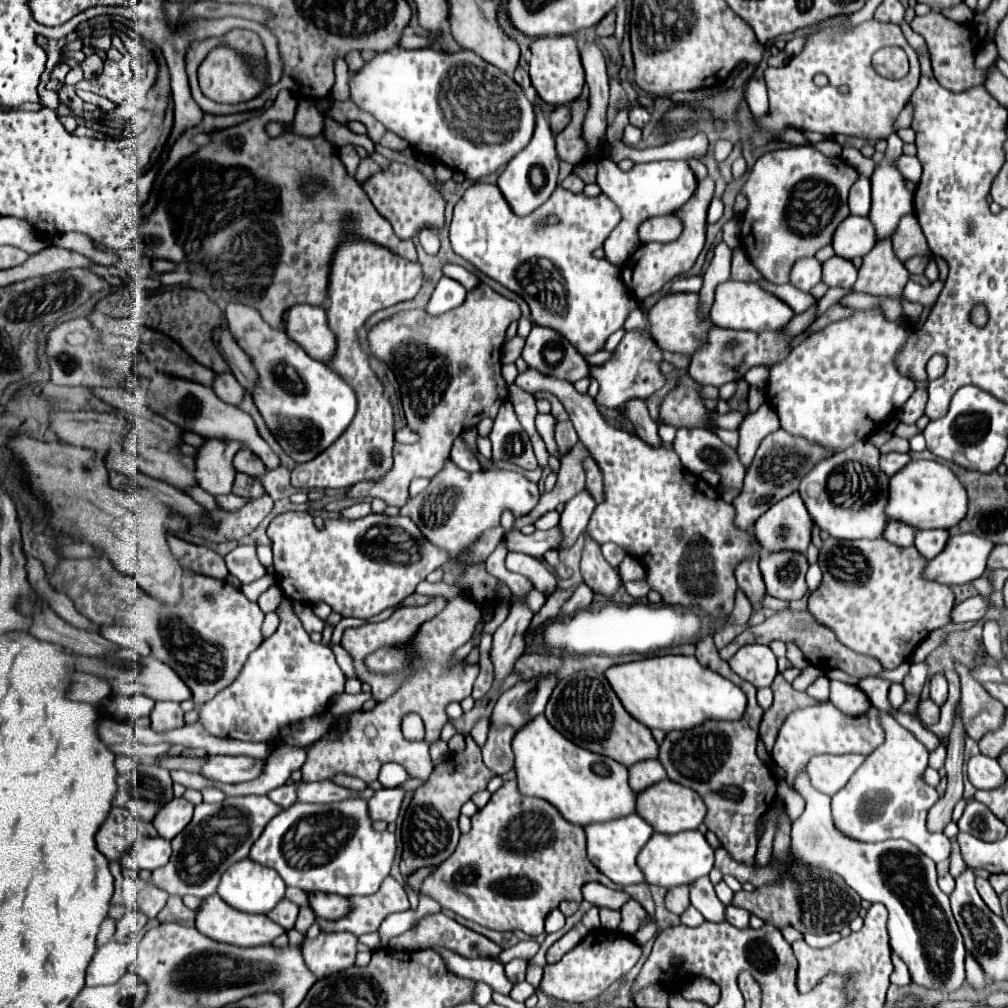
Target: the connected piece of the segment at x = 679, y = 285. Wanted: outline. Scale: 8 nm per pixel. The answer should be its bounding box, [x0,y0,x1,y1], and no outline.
[671,277,703,293]

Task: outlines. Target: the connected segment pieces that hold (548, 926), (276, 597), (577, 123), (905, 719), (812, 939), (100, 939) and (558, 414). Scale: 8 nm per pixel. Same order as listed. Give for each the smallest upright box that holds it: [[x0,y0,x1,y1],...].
[[545,909,565,933],[257,585,283,613],[557,99,587,165],[895,711,939,753],[805,933,841,949],[97,917,115,945],[533,392,569,421]]

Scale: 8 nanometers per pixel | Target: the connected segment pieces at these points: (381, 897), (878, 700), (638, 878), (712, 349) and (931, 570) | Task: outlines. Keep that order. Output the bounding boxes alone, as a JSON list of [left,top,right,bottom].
[[315,877,409,937],[859,677,895,715],[585,815,653,885],[689,325,795,387],[923,533,993,585]]

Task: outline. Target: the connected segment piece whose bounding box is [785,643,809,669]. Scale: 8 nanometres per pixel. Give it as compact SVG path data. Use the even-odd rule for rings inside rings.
M785 643L785 645L787 645L787 659L791 661L791 665L805 669L809 663L807 663L807 659L803 659L803 653L799 651L799 647L795 647L795 643Z

